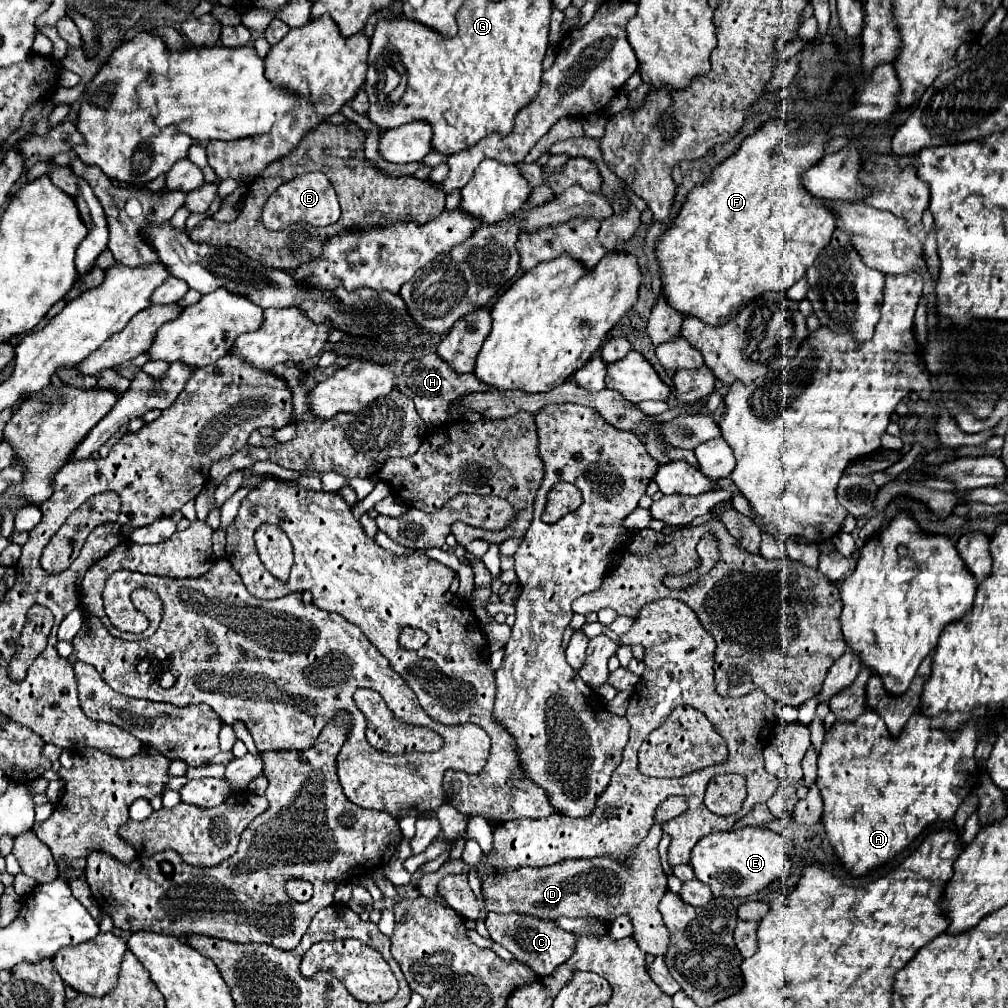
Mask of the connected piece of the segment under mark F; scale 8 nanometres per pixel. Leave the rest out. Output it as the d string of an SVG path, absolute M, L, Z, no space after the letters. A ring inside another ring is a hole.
M770 121L770 123L762 125L754 135L746 137L744 143L740 145L740 149L732 157L722 161L712 171L708 183L698 185L690 191L690 195L688 195L686 203L682 205L680 213L674 217L674 223L660 235L660 239L656 243L656 261L658 261L658 275L660 275L660 281L662 281L662 295L664 295L666 303L672 309L676 309L678 313L682 313L686 317L696 317L696 319L700 319L702 323L706 323L710 327L720 327L728 319L736 317L738 311L742 311L758 295L762 295L766 291L788 293L790 287L806 275L806 269L814 263L814 259L824 249L824 245L830 243L830 237L836 229L836 215L832 215L832 211L828 211L828 207L824 205L822 199L816 199L816 197L808 195L808 191L804 191L804 187L800 183L800 175L808 167L812 167L820 157L824 157L824 147L826 147L828 141L830 141L830 137L826 135L824 129L818 129L818 131L812 131L812 133L802 133L802 131L798 131L796 121L792 121L790 125L786 125L784 121Z

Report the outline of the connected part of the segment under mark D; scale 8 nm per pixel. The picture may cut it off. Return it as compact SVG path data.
M671 796L657 808L655 823L628 867L612 863L610 859L566 859L550 867L518 867L510 871L492 871L480 867L482 897L488 911L494 913L524 913L534 919L558 919L558 917L596 917L614 921L620 915L628 915L632 923L632 939L640 951L660 957L668 951L670 931L666 929L658 903L668 891L668 881L662 871L658 843L662 839L662 824L687 810L686 799Z

